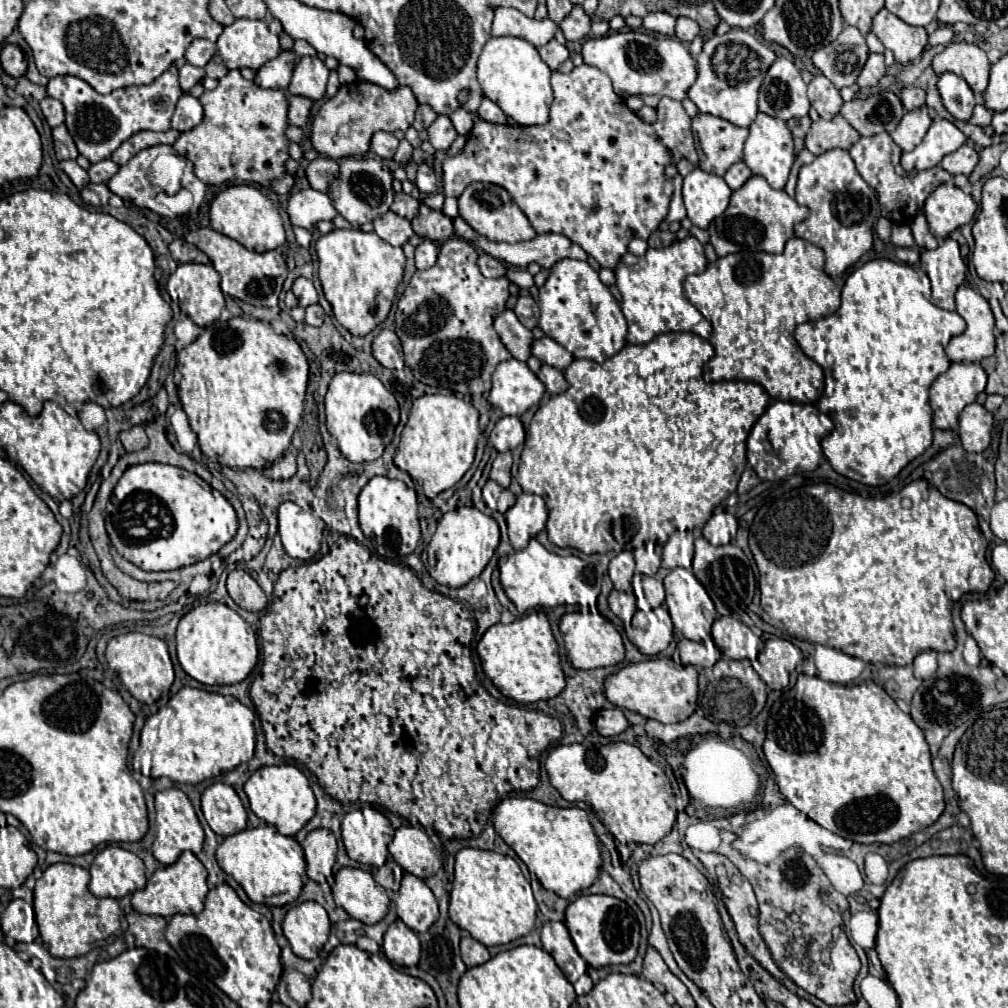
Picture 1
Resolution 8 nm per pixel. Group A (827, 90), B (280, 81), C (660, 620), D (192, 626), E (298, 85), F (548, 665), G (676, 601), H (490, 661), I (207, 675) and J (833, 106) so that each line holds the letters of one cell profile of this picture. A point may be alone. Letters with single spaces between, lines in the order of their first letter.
A J
B
C
D I
E
F H
G

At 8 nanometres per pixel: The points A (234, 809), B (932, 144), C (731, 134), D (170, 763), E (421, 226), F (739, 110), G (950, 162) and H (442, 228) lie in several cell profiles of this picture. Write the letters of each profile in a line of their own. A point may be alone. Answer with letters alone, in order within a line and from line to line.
A
B
C
D
E H
F
G

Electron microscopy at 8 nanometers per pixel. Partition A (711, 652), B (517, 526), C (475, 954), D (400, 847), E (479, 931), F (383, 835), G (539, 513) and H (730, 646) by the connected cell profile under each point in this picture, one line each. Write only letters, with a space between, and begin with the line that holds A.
A
B G
C
D
E
F
H

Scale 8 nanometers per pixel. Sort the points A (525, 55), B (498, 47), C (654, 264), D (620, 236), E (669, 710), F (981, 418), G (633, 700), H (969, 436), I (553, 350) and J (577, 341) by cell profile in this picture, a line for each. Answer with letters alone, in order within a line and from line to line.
A B
C
D
E G
F H
I
J

